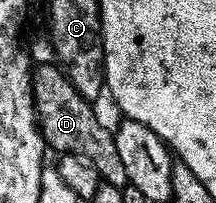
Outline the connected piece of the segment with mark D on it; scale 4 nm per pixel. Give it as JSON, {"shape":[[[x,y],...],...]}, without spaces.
{"shape":[[[47,60],[43,66],[35,65],[34,71],[34,107],[38,117],[38,127],[42,139],[51,151],[58,150],[59,155],[75,154],[94,167],[99,179],[105,185],[123,187],[127,185],[124,164],[116,149],[114,131],[98,119],[91,103],[67,80],[62,67]]]}

